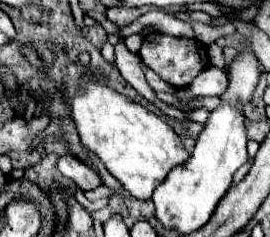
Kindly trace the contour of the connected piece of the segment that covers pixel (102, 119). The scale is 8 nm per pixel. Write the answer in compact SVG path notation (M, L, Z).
M98 79L78 83L70 111L82 143L96 153L124 189L138 199L150 199L154 187L166 179L170 169L188 159L180 137L164 119Z

